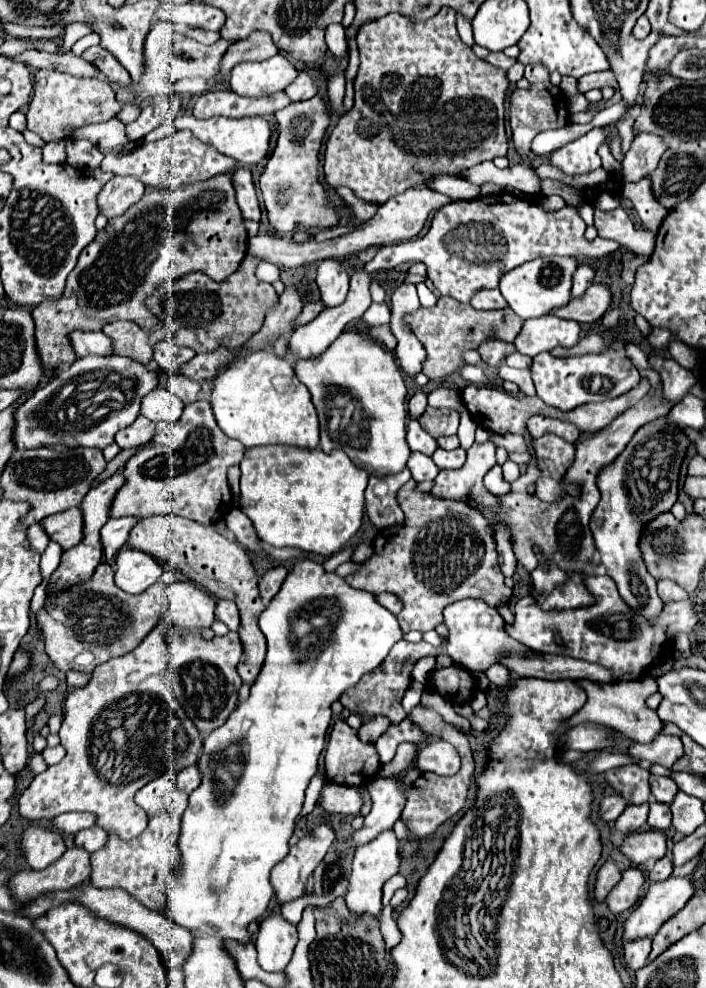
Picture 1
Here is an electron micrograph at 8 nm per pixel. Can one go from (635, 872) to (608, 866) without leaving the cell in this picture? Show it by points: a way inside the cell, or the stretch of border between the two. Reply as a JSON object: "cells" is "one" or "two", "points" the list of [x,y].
{"cells":"two","points":[[605,900],[607,898],[607,895],[612,891],[612,888],[614,888],[614,886],[618,884],[618,882],[620,881],[620,866]]}

